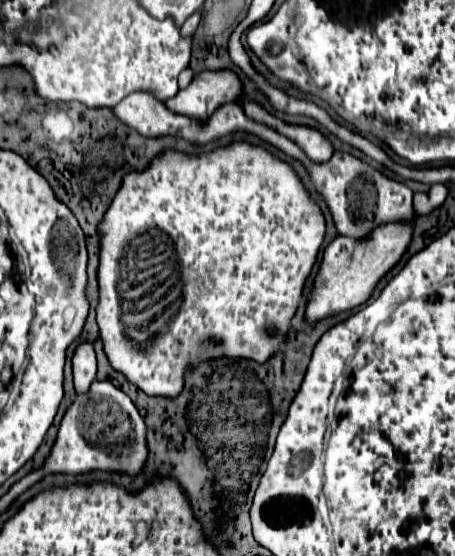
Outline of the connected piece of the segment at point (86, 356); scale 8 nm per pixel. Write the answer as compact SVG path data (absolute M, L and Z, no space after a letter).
M90 342L78 344L74 358L72 358L72 368L74 368L76 392L84 394L88 386L96 380L96 354Z

